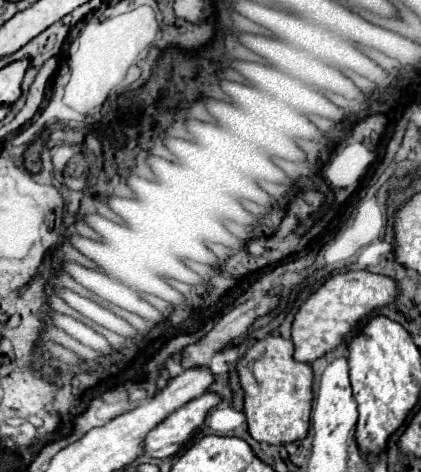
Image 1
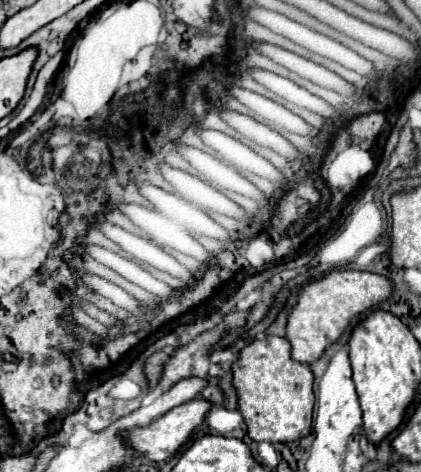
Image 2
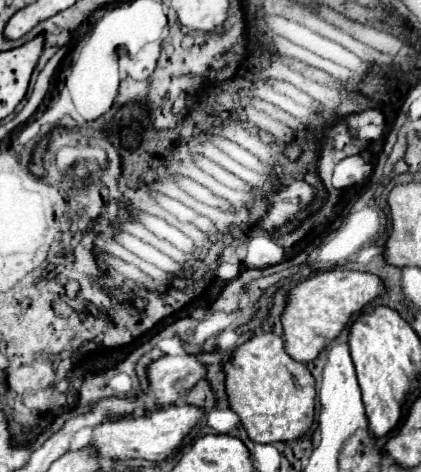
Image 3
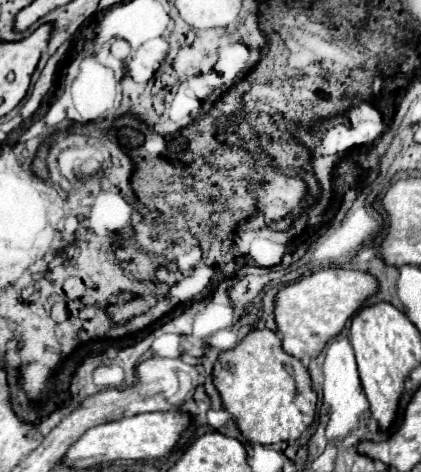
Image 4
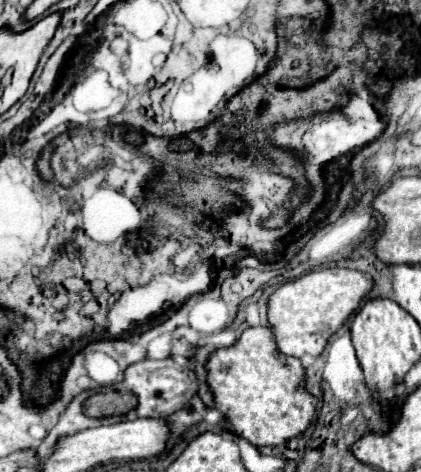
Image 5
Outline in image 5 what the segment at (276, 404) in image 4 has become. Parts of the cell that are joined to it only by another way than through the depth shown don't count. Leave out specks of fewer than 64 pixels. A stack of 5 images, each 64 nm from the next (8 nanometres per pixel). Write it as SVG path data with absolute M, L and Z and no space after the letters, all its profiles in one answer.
M248 328L242 332L240 340L230 348L216 350L208 364L208 384L216 396L218 410L226 414L232 434L248 440L252 446L274 446L282 444L290 438L300 436L312 422L312 416L316 412L316 398L306 392L306 374L298 358L284 356L274 340L274 334L270 328Z

